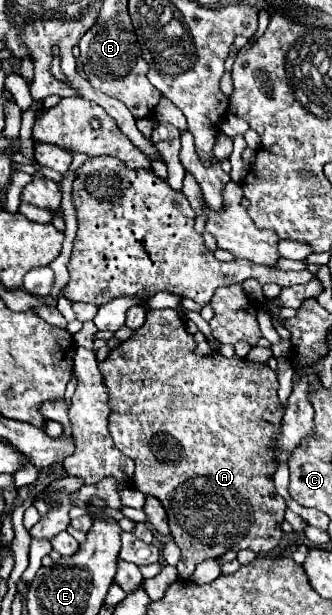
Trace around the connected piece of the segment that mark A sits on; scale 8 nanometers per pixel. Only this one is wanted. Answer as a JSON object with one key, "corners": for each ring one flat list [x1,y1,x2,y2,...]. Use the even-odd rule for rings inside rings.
{"corners":[[150,309,144,325,140,329,136,329,130,339,126,339,118,347,114,347,108,353,108,357,102,361,102,375,104,375,104,381,110,389,110,407,112,407,112,413,108,417,110,435,116,443,116,447,124,455,134,459,134,463,136,463,136,473,134,473,136,489,146,493,146,495,154,495,156,499,162,501,162,505,168,513,170,531,174,535,174,541,182,549,182,559,176,568,183,581,190,581,190,576,198,563,202,563,206,559,216,559,216,557,224,555,226,551,236,551,238,553,240,549,250,549,256,555,264,555,264,553,272,551,282,537,280,525,284,521,284,511,286,511,286,501,276,493,274,483,272,483,272,475,276,471,276,465,274,465,274,459,272,459,270,441,276,437,276,431,278,431,278,425,280,425,280,419,282,419,282,405,280,405,280,399,278,399,278,377,276,377,276,373,268,365,252,363,252,361,246,361,246,359,240,359,240,357,226,359,224,355,218,355,218,357,196,355,194,349,196,349,196,341,188,333,186,323,180,319,180,315,174,309,162,309,162,311]]}

